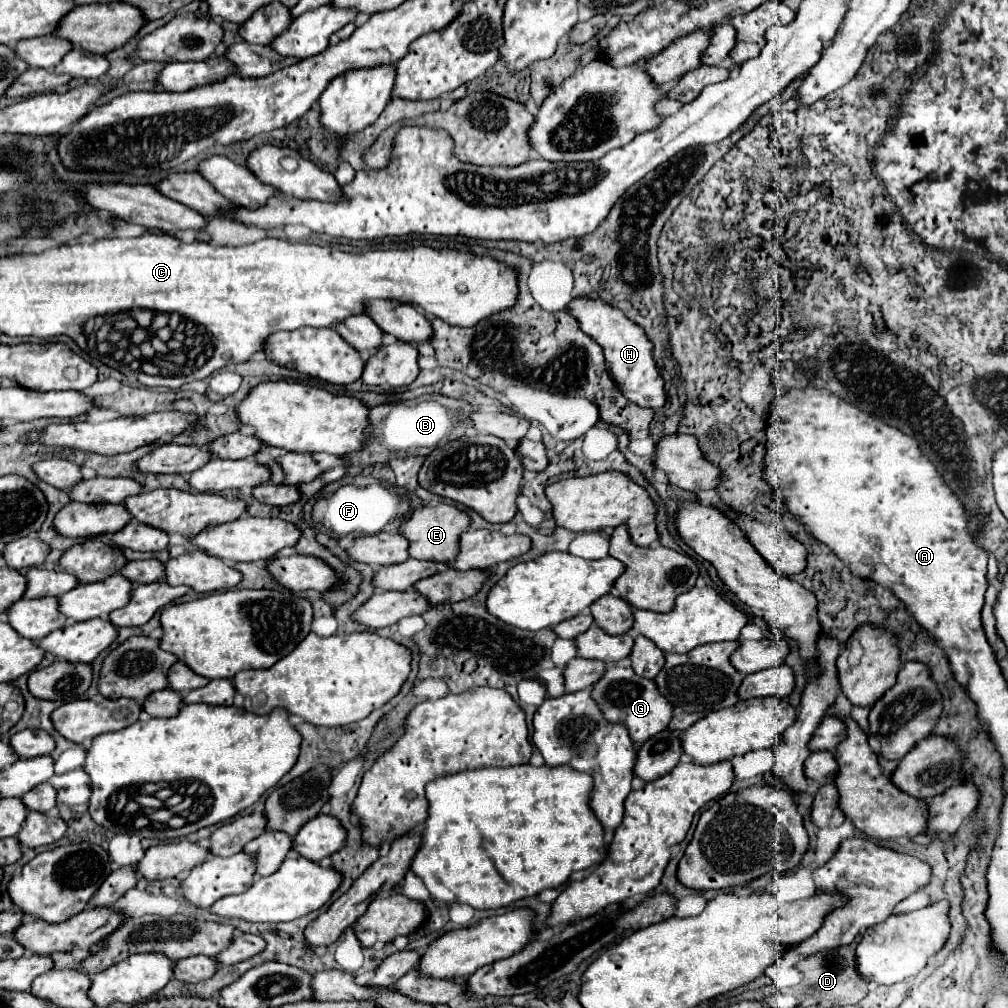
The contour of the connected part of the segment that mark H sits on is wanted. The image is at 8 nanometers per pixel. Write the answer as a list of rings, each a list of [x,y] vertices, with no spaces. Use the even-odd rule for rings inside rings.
[[[590,297],[572,299],[566,307],[566,313],[572,315],[580,323],[580,329],[604,349],[606,367],[612,371],[612,377],[626,399],[640,407],[652,409],[666,405],[664,379],[660,377],[660,369],[656,369],[656,361],[652,361],[652,341],[644,337],[644,329],[640,329],[640,325],[628,321],[620,309],[612,309],[610,305],[604,305],[604,301],[592,301]]]

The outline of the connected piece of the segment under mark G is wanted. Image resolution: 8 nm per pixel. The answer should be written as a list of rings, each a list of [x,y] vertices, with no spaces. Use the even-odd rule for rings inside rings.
[[[632,667],[606,669],[602,679],[592,687],[592,697],[596,699],[596,703],[600,705],[604,717],[608,721],[624,723],[628,727],[636,745],[642,745],[646,739],[650,739],[652,735],[666,729],[672,719],[672,705],[668,705],[668,701],[662,697],[662,693],[656,691],[654,681],[636,675]]]

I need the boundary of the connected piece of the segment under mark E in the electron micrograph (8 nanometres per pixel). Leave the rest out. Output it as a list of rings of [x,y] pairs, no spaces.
[[[446,503],[424,505],[412,513],[400,527],[400,533],[410,541],[410,557],[428,559],[436,563],[452,563],[456,553],[460,553],[460,535],[470,527],[470,517]]]

